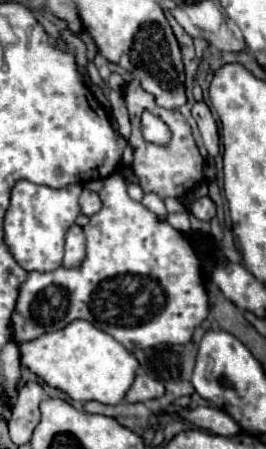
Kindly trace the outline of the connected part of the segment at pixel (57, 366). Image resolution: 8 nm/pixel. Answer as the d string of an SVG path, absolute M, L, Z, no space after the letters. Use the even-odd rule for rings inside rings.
M74 320L62 330L42 334L32 342L24 342L24 346L20 346L20 356L24 366L28 366L52 388L64 390L72 400L96 400L102 404L120 404L140 366L134 354L130 354L116 338L86 320Z

